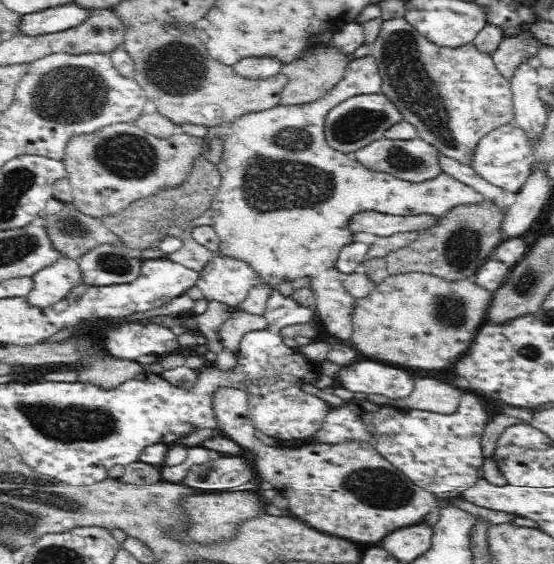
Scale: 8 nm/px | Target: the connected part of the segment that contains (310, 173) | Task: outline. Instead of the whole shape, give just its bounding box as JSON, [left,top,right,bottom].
[166,55,486,340]

